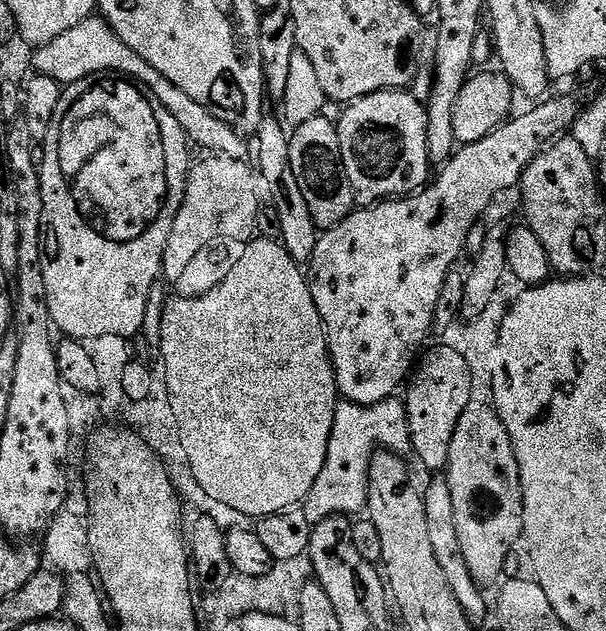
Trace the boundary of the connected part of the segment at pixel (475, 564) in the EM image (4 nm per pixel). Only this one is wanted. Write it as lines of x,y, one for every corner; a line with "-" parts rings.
471,401
463,409
451,437
447,466
447,484
454,505
455,530
462,546
463,560
481,585
504,569
509,550
519,543
525,529
515,449
496,410
485,403

